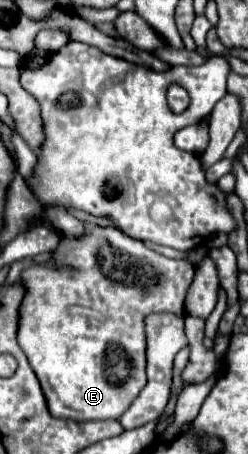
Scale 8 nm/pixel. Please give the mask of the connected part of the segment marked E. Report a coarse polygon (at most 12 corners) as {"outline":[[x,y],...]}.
{"outline":[[115,228],[23,272],[49,412],[119,420],[195,268]]}

